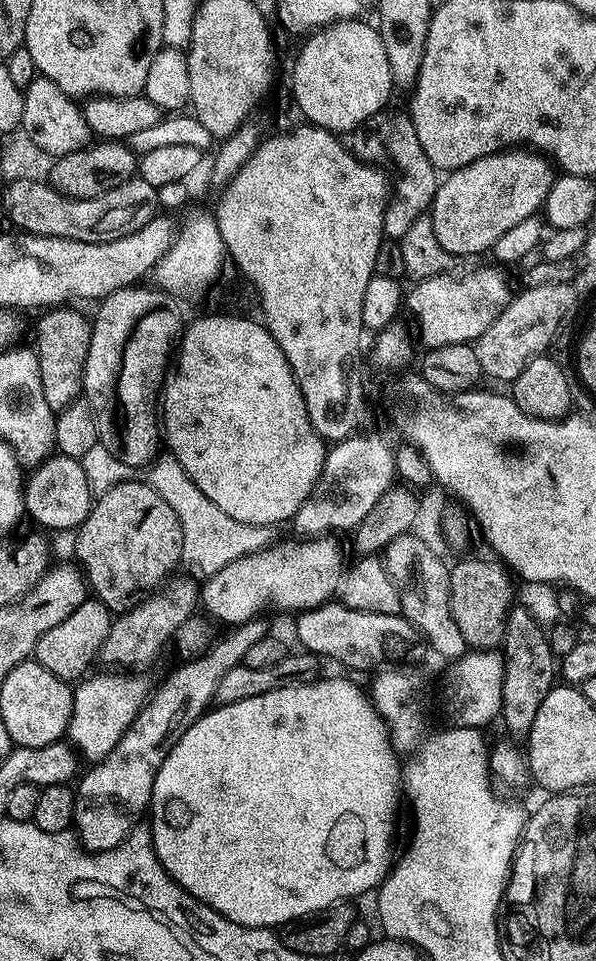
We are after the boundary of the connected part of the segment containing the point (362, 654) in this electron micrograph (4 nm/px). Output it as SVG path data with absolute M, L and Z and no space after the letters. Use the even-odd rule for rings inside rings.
M329 602L317 608L305 608L296 620L296 640L301 649L325 661L337 660L348 668L372 668L385 662L396 662L408 652L414 640L414 629L400 614L370 614L350 610L345 604Z

